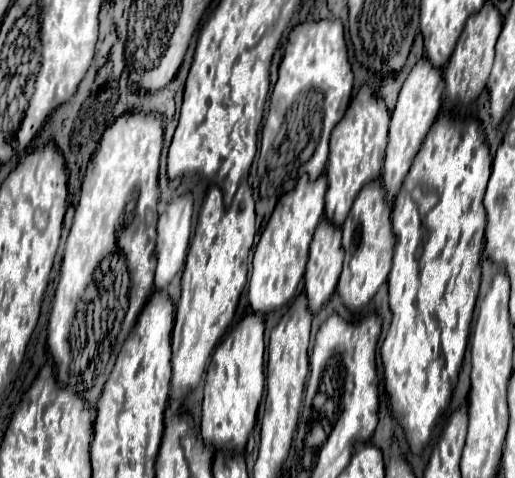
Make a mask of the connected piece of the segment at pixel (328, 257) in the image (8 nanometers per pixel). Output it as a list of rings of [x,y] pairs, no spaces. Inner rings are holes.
[[[322,219],[314,231],[310,259],[304,275],[304,291],[312,313],[318,313],[336,289],[344,259],[340,237],[340,227],[332,225],[328,219]]]

